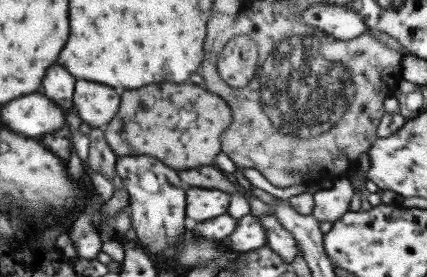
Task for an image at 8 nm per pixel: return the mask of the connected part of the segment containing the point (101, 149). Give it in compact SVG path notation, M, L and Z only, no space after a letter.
M93 128L89 139L88 167L112 181L116 175L116 160L119 157L107 143L104 129Z

